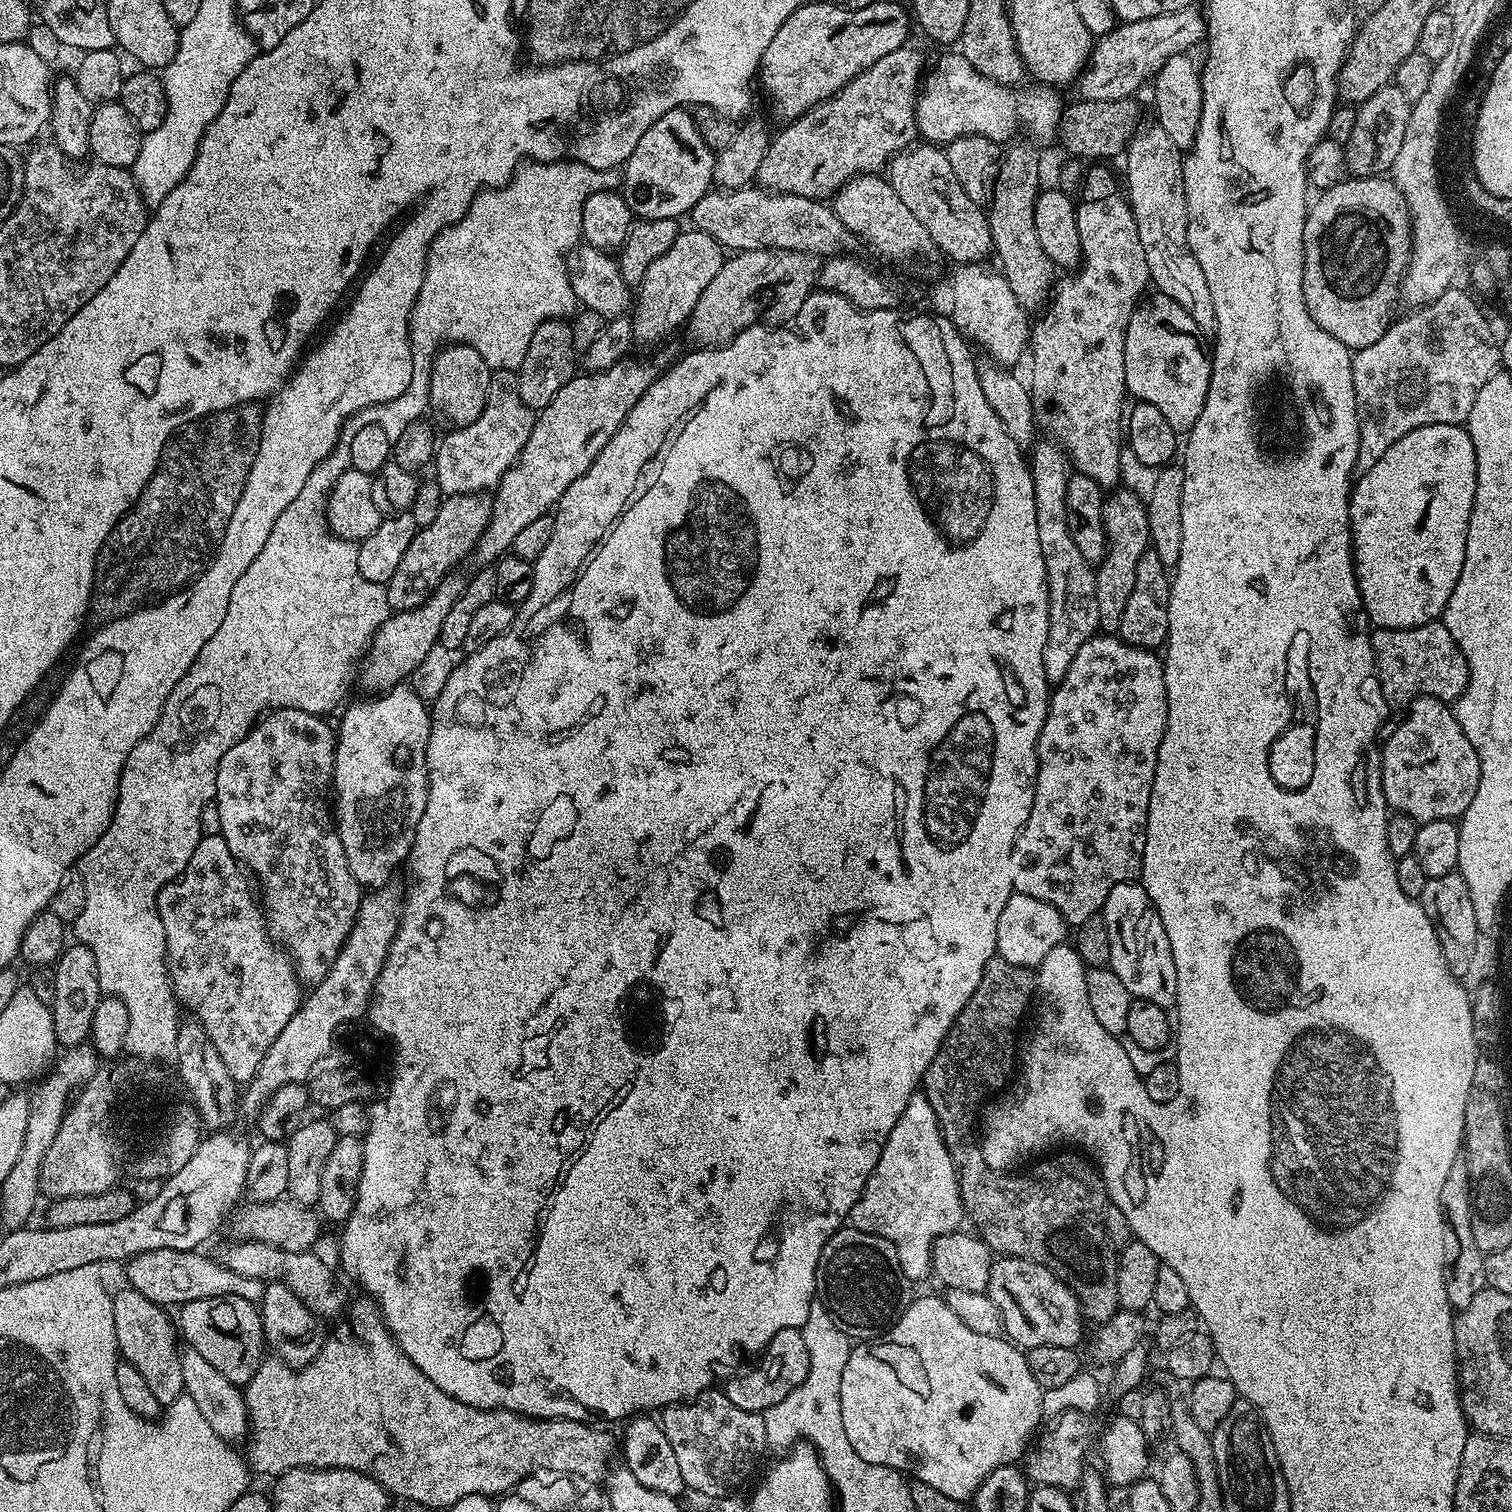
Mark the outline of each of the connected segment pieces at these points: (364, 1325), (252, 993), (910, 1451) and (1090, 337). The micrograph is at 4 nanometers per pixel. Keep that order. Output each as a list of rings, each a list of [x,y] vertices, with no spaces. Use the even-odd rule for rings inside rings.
[[[363,1298],[364,1300],[351,1301],[348,1316],[348,1328],[340,1328],[336,1336],[329,1335],[325,1339],[322,1350],[313,1364],[307,1364],[305,1368],[291,1368],[279,1358],[265,1358],[260,1361],[260,1368],[254,1374],[254,1378],[243,1385],[242,1393],[245,1405],[248,1408],[248,1423],[250,1435],[247,1437],[248,1452],[246,1451],[246,1463],[253,1473],[261,1472],[264,1476],[275,1478],[288,1472],[291,1468],[345,1468],[366,1474],[374,1478],[393,1497],[413,1505],[420,1505],[427,1510],[440,1508],[447,1510],[451,1504],[458,1502],[458,1498],[466,1498],[466,1494],[483,1494],[499,1498],[515,1489],[521,1480],[528,1479],[537,1470],[544,1474],[567,1474],[570,1476],[581,1476],[583,1480],[600,1482],[607,1477],[612,1460],[612,1436],[603,1432],[603,1427],[589,1426],[583,1420],[533,1420],[527,1416],[519,1416],[517,1412],[507,1412],[504,1408],[475,1408],[458,1402],[452,1396],[447,1396],[398,1346],[395,1336],[388,1330],[384,1317],[380,1314],[380,1307],[375,1300]]]
[[[201,835],[190,862],[186,862],[186,870],[158,894],[156,909],[166,936],[168,977],[172,979],[175,999],[185,1009],[188,1007],[206,1034],[210,1034],[210,1042],[218,1046],[218,1054],[222,1054],[222,1062],[226,1062],[226,1070],[230,1070],[237,1085],[247,1085],[274,1038],[282,1034],[286,1022],[300,1009],[302,999],[302,985],[292,960],[268,934],[268,922],[254,895],[249,873],[230,854],[223,836]]]
[[[918,1296],[909,1303],[908,1309],[896,1319],[895,1324],[883,1336],[877,1336],[875,1340],[853,1343],[850,1358],[846,1358],[846,1370],[842,1370],[840,1387],[842,1422],[846,1426],[846,1438],[850,1438],[850,1446],[854,1446],[858,1458],[866,1458],[866,1462],[895,1468],[896,1471],[905,1474],[916,1472],[912,1473],[915,1479],[926,1482],[926,1486],[934,1486],[934,1490],[942,1490],[946,1498],[968,1502],[975,1497],[978,1486],[982,1486],[986,1474],[998,1470],[998,1466],[1016,1464],[1025,1455],[1030,1441],[1041,1427],[1040,1416],[1045,1415],[1044,1392],[1038,1386],[1038,1382],[1034,1382],[1034,1374],[1030,1374],[1027,1355],[1011,1340],[1000,1334],[987,1337],[970,1330],[940,1296]]]
[[[1119,183],[1108,184],[1105,188],[1096,188],[1091,192],[1084,188],[1080,192],[1080,200],[1076,204],[1078,218],[1078,238],[1082,242],[1084,255],[1080,267],[1063,280],[1057,279],[1054,291],[1043,309],[1040,321],[1030,328],[1030,356],[1032,352],[1032,368],[1028,380],[1032,408],[1036,412],[1037,425],[1051,439],[1054,439],[1068,453],[1068,459],[1075,471],[1086,474],[1086,478],[1094,478],[1098,486],[1112,490],[1121,483],[1119,456],[1124,442],[1124,400],[1128,396],[1126,386],[1126,330],[1132,311],[1141,301],[1142,292],[1150,288],[1150,277],[1146,266],[1146,250],[1142,250],[1142,241],[1136,235],[1138,226],[1131,214],[1128,197]],[[1100,212],[1116,227],[1116,232],[1108,224],[1100,228],[1100,249],[1092,252],[1096,244],[1092,241],[1092,224],[1100,220]]]

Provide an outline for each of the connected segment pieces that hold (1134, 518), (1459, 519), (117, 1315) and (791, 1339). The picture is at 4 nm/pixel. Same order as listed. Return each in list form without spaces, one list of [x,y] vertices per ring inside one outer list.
[[[1123,486],[1109,491],[1104,497],[1102,522],[1108,539],[1108,549],[1096,568],[1096,593],[1098,594],[1098,618],[1105,633],[1119,633],[1122,610],[1130,594],[1134,594],[1134,574],[1138,571],[1138,558],[1150,548],[1150,522],[1145,501]]]
[[[1431,424],[1418,430],[1410,430],[1410,434],[1398,438],[1398,442],[1394,442],[1394,446],[1390,446],[1390,450],[1386,450],[1386,454],[1382,454],[1382,458],[1378,458],[1378,462],[1370,466],[1370,470],[1359,473],[1358,479],[1352,485],[1352,495],[1348,497],[1352,527],[1352,561],[1356,564],[1356,581],[1364,603],[1364,612],[1376,628],[1413,628],[1443,617],[1446,602],[1450,602],[1450,594],[1454,594],[1454,586],[1458,586],[1462,562],[1466,562],[1466,530],[1470,526],[1470,510],[1474,506],[1477,474],[1474,442],[1470,442],[1467,427],[1458,424]]]
[[[124,1286],[120,1293],[117,1291],[113,1295],[112,1309],[119,1355],[131,1362],[142,1378],[146,1378],[146,1386],[154,1386],[156,1376],[170,1376],[170,1372],[178,1372],[178,1366],[182,1366],[181,1349],[176,1348],[178,1332],[173,1317],[171,1320],[161,1305],[138,1294],[131,1286]]]
[[[800,1328],[778,1330],[778,1334],[770,1338],[753,1364],[756,1365],[745,1376],[729,1376],[722,1390],[726,1398],[734,1402],[734,1406],[762,1414],[770,1410],[770,1406],[778,1406],[778,1402],[782,1402],[782,1398],[786,1398],[786,1394],[790,1394],[798,1386],[802,1386],[802,1382],[806,1382],[806,1374],[810,1374],[810,1354],[806,1351],[803,1331]]]

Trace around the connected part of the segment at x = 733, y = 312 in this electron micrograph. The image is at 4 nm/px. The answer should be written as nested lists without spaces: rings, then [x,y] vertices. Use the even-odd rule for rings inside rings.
[[[764,248],[764,249],[746,249],[744,251],[737,251],[735,254],[729,255],[725,259],[722,270],[718,270],[716,275],[710,282],[710,286],[706,286],[706,290],[702,290],[702,298],[698,298],[698,306],[694,306],[694,310],[690,314],[686,325],[686,333],[693,340],[693,345],[696,348],[719,348],[721,344],[728,344],[738,335],[742,330],[752,327],[761,319],[760,316],[764,312],[764,308],[768,308],[767,323],[772,326],[784,326],[789,322],[795,321],[798,310],[802,310],[802,302],[806,302],[806,298],[817,287],[817,280],[819,278],[820,267],[822,265],[821,257],[815,256],[812,253],[800,253],[798,250],[778,249],[778,248]]]

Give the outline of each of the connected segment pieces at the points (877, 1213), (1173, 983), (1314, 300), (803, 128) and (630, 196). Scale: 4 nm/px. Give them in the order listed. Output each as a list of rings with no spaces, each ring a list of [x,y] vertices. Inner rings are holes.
[[[917,1090],[910,1102],[906,1102],[906,1110],[902,1110],[902,1118],[894,1122],[894,1130],[884,1143],[882,1154],[878,1158],[878,1166],[870,1174],[863,1194],[854,1202],[850,1217],[851,1227],[862,1230],[866,1234],[874,1234],[886,1238],[896,1248],[898,1262],[902,1266],[902,1274],[906,1274],[909,1282],[929,1279],[932,1276],[932,1247],[942,1234],[950,1234],[961,1227],[960,1219],[965,1219],[964,1203],[960,1197],[960,1179],[956,1177],[956,1167],[948,1152],[946,1142],[942,1138],[940,1120],[934,1114],[934,1106],[925,1098],[923,1091]]]
[[[1129,882],[1114,886],[1114,890],[1106,894],[1102,915],[1106,930],[1110,934],[1108,964],[1112,972],[1122,978],[1126,990],[1130,990],[1135,999],[1154,1002],[1154,1006],[1169,1010],[1175,1009],[1178,978],[1174,958],[1170,954],[1170,938],[1166,938],[1166,930],[1158,918],[1156,907],[1146,894],[1144,885]]]
[[[1383,175],[1358,176],[1345,178],[1340,183],[1327,189],[1320,201],[1313,203],[1308,210],[1306,226],[1304,227],[1304,273],[1302,274],[1302,294],[1306,298],[1306,310],[1310,310],[1310,318],[1326,330],[1326,334],[1334,334],[1338,342],[1345,344],[1349,350],[1374,346],[1378,338],[1388,329],[1393,319],[1392,307],[1400,300],[1400,284],[1404,280],[1404,271],[1408,269],[1408,259],[1412,256],[1412,215],[1408,212],[1408,203],[1404,195],[1398,190],[1398,186],[1390,178]]]
[[[905,46],[886,54],[886,58],[878,58],[874,66],[862,70],[862,74],[842,86],[842,90],[835,92],[828,100],[815,104],[798,119],[785,123],[784,129],[771,137],[766,158],[762,158],[762,166],[758,166],[756,180],[759,187],[769,192],[802,195],[823,201],[836,193],[846,181],[887,169],[888,163],[899,152],[913,147],[918,140],[916,94],[925,68],[923,54],[912,47]]]
[[[687,107],[675,108],[638,141],[634,154],[622,168],[622,195],[633,217],[642,220],[670,218],[676,220],[680,215],[691,213],[692,207],[713,187],[712,175],[716,152],[702,138]]]

